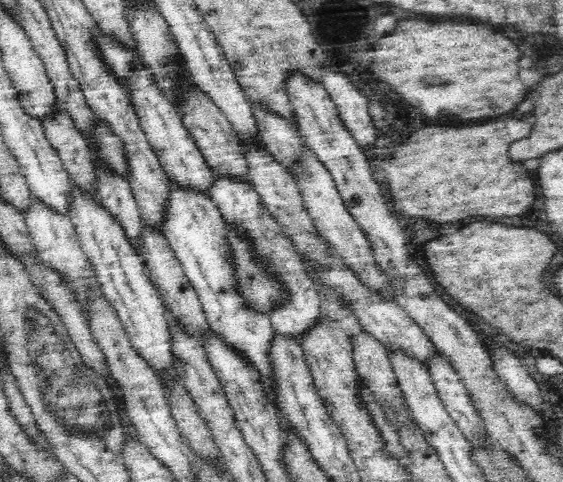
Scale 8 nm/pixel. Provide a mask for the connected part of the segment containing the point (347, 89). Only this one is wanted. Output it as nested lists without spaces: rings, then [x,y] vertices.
[[[332,67],[331,69],[325,75],[324,89],[337,105],[343,124],[351,130],[362,149],[373,146],[378,130],[371,118],[367,99],[354,88],[349,77],[341,72],[334,73]]]

